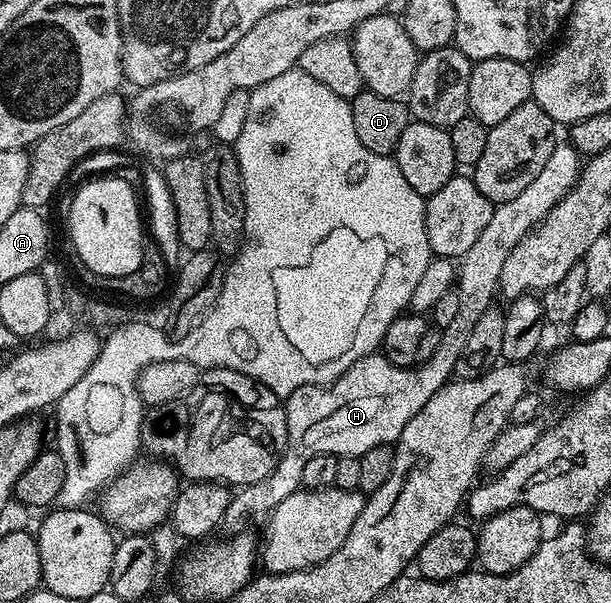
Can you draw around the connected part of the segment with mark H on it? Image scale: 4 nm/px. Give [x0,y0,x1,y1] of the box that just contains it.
[223,143,581,531]

